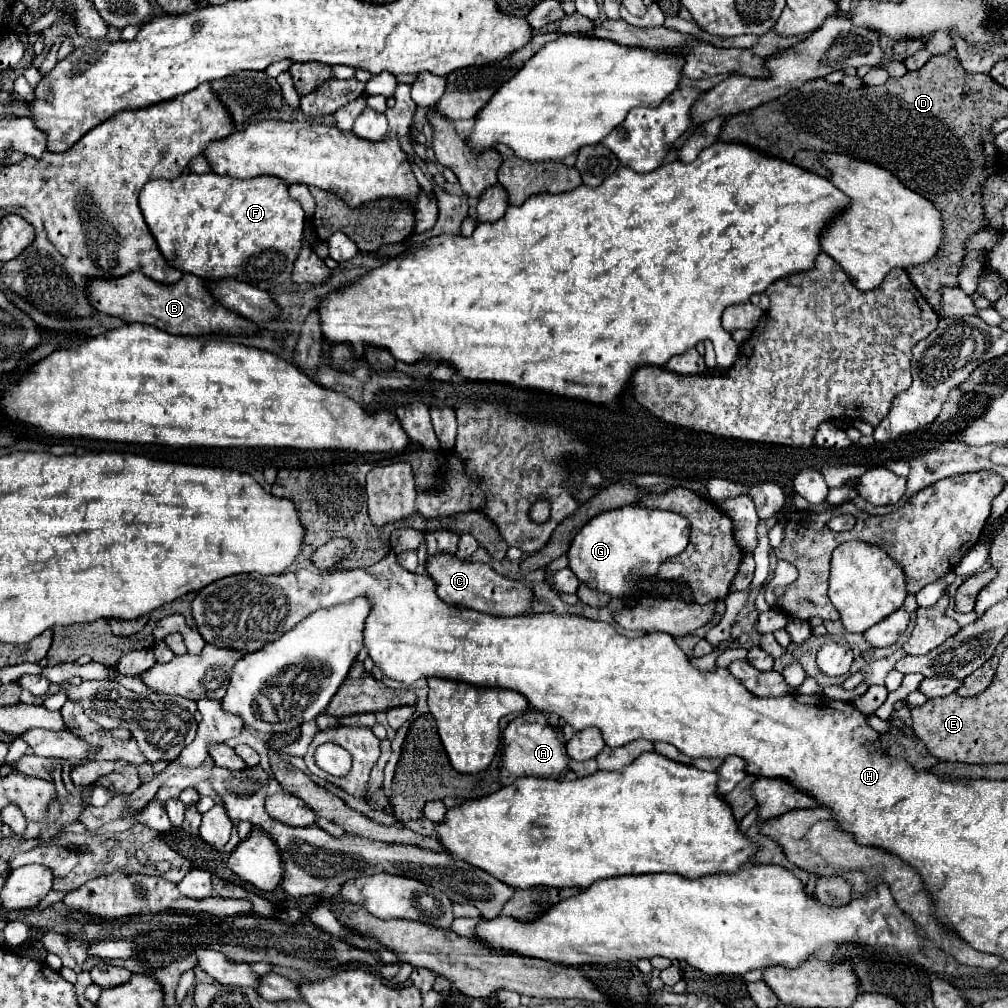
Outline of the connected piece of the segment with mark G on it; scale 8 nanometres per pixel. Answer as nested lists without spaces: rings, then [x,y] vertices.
[[[633,503],[633,505],[625,505],[621,509],[613,509],[613,511],[607,511],[607,513],[593,517],[575,535],[567,557],[569,557],[569,567],[577,573],[579,581],[587,583],[593,589],[605,591],[615,599],[621,599],[623,595],[631,593],[633,573],[635,573],[635,581],[639,581],[641,577],[655,575],[659,565],[665,559],[679,555],[687,547],[687,543],[689,543],[689,521],[685,517],[681,517],[679,513],[673,513],[673,511],[651,509],[651,507],[643,507],[639,503]]]

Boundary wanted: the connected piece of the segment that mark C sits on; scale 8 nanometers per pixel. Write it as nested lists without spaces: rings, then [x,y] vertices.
[[[437,553],[435,557],[425,561],[425,571],[435,581],[435,591],[439,599],[451,605],[463,605],[479,613],[501,615],[501,617],[523,615],[527,613],[527,605],[531,605],[533,591],[529,587],[525,587],[519,581],[509,581],[501,577],[485,563],[461,561],[457,557],[451,557],[449,553]]]

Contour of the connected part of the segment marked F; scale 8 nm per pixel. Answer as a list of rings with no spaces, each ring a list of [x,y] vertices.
[[[183,173],[175,181],[155,179],[139,193],[139,207],[143,217],[169,265],[183,273],[193,273],[201,279],[217,281],[223,277],[237,277],[257,289],[273,289],[291,277],[295,257],[301,249],[303,209],[289,197],[283,179],[263,175],[253,179],[231,179],[217,173]]]

